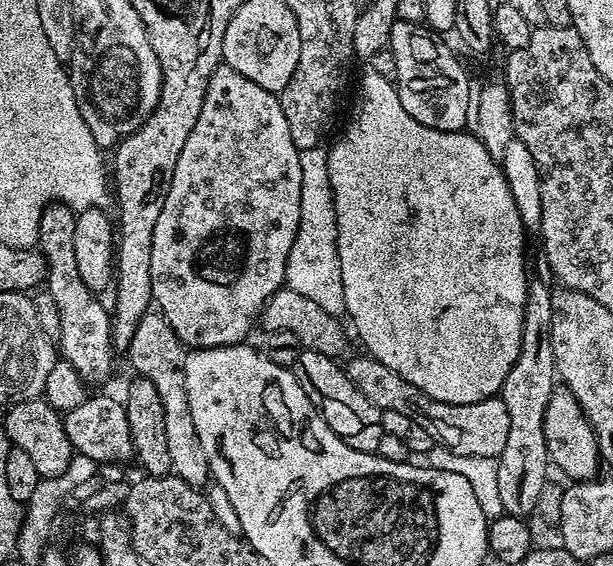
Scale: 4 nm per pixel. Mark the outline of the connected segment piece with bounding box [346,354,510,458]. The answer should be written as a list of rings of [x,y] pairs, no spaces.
[[[359,354],[346,364],[346,371],[354,386],[374,402],[374,406],[381,412],[395,410],[407,414],[430,434],[433,445],[450,450],[459,456],[470,458],[497,458],[505,449],[506,438],[509,437],[510,421],[509,411],[499,395],[491,396],[478,402],[469,404],[451,404],[450,402],[438,402],[430,398],[418,386],[410,386],[406,378],[394,374],[390,366],[382,366],[374,357],[367,354]]]

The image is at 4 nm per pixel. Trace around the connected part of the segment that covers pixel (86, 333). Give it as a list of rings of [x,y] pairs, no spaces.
[[[63,206],[45,208],[40,220],[38,251],[47,264],[46,291],[58,306],[58,318],[62,322],[62,334],[58,341],[58,352],[63,359],[78,370],[85,384],[104,384],[112,376],[112,321],[107,307],[99,304],[97,293],[82,282],[78,274],[78,261],[74,259],[74,226],[77,213]]]

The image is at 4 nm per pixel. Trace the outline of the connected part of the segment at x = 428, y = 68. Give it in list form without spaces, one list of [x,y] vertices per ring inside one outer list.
[[[396,20],[390,43],[394,54],[397,94],[410,114],[418,122],[443,132],[462,132],[470,124],[470,105],[474,88],[468,85],[468,72],[460,60],[448,49],[447,39],[441,38],[424,24]]]

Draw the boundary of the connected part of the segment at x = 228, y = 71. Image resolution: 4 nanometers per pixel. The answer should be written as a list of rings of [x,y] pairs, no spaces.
[[[220,63],[214,74],[210,74],[210,82],[206,86],[206,98],[202,102],[202,114],[198,114],[198,122],[194,122],[194,130],[190,130],[190,138],[186,138],[182,154],[178,154],[178,166],[174,166],[174,178],[168,187],[166,202],[162,202],[162,214],[158,214],[158,223],[154,226],[154,242],[150,246],[152,299],[155,307],[166,318],[166,322],[170,322],[181,345],[192,350],[221,348],[249,339],[248,331],[252,327],[254,329],[257,327],[258,317],[264,310],[264,303],[278,289],[285,287],[286,262],[290,258],[290,246],[294,246],[294,238],[298,234],[301,206],[300,149],[294,146],[294,138],[290,138],[290,126],[286,126],[286,114],[282,114],[279,95],[262,90],[258,82],[250,82],[250,78],[246,78],[246,74],[238,74],[238,70],[234,70],[231,63]]]

